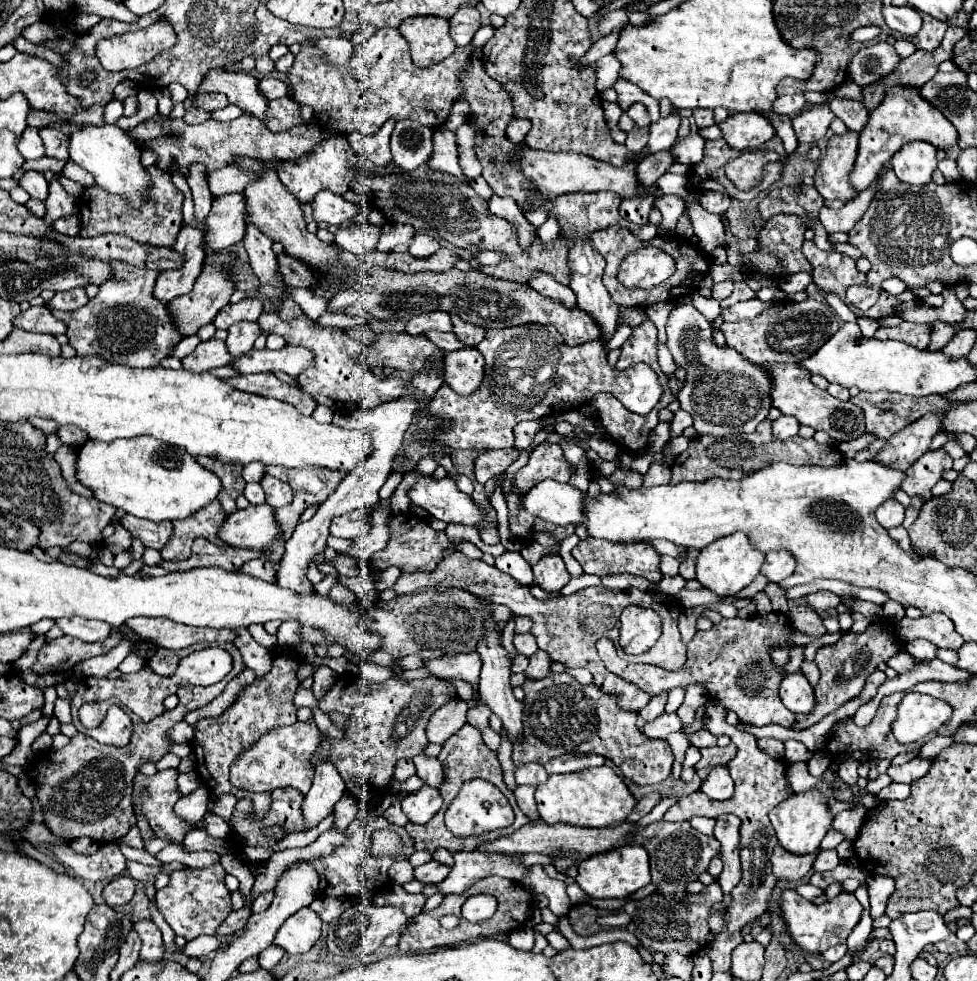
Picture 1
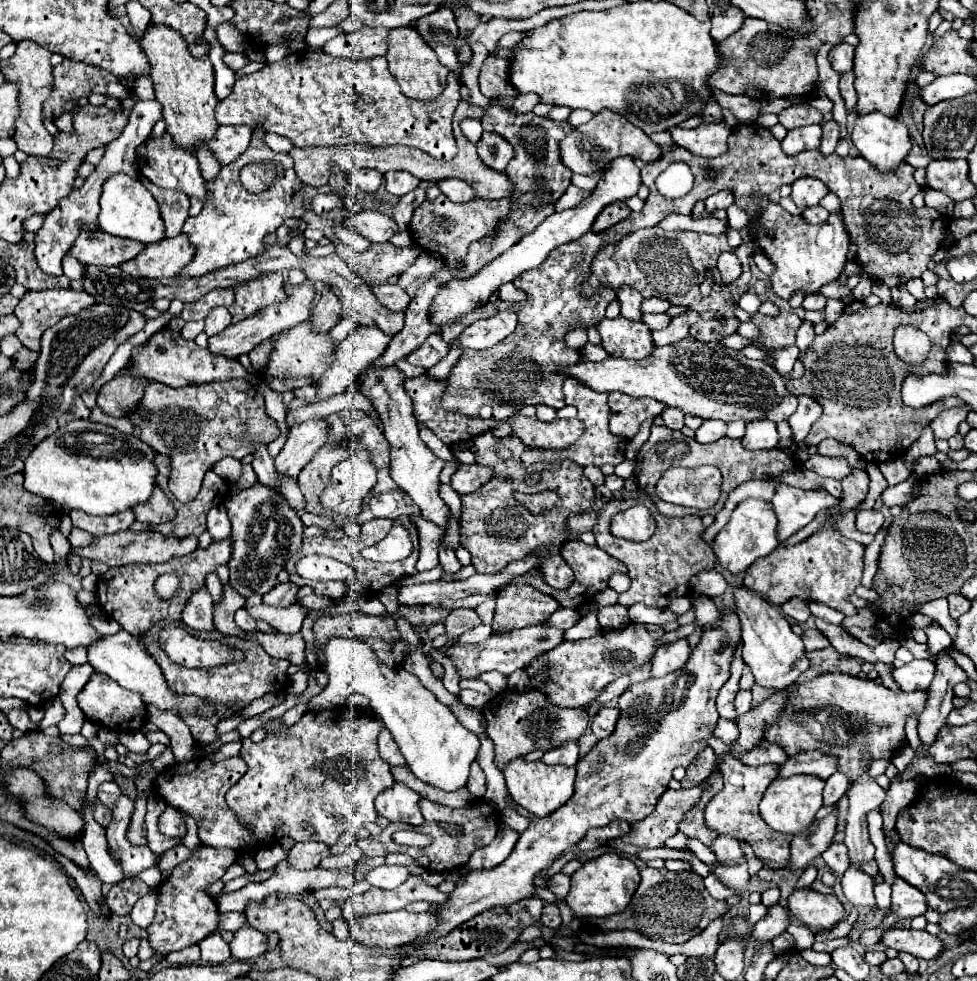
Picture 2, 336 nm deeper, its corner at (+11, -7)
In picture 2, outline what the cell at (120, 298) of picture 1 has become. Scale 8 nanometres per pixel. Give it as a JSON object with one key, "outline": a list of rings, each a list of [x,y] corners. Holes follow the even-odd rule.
{"outline":[[[54,288],[54,290],[40,290],[40,292],[34,292],[34,290],[28,290],[18,306],[14,308],[14,316],[20,320],[20,328],[16,330],[16,338],[28,348],[28,350],[34,350],[38,352],[40,350],[40,336],[46,328],[54,326],[60,318],[68,316],[68,314],[78,314],[80,310],[88,308],[94,304],[94,298],[88,294],[88,292],[76,292],[76,290],[62,290],[62,288]]]}

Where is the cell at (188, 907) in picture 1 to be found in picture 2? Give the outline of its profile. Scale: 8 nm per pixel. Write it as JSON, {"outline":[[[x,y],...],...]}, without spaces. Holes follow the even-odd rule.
{"outline":[[[198,846],[194,854],[178,864],[170,878],[156,888],[160,902],[156,906],[156,918],[148,926],[148,940],[154,952],[168,954],[174,950],[188,948],[192,944],[198,944],[212,932],[216,932],[218,926],[218,908],[212,896],[206,892],[206,886],[220,880],[228,866],[236,860],[236,852],[228,848],[212,848],[212,846]]]}

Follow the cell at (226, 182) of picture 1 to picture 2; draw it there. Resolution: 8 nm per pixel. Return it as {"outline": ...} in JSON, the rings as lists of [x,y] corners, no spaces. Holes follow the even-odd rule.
{"outline":[[[82,232],[68,252],[82,264],[120,266],[144,250],[144,244],[128,238],[118,238],[106,232]]]}

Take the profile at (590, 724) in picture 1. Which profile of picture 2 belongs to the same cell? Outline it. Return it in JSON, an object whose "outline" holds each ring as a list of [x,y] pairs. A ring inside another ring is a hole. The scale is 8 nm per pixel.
{"outline":[[[504,690],[484,706],[484,718],[486,718],[486,732],[496,748],[494,762],[500,770],[504,770],[504,766],[510,760],[524,756],[532,750],[540,748],[552,750],[568,740],[578,740],[590,722],[586,710],[554,706],[546,700],[546,696],[540,690],[530,690],[530,692]]]}

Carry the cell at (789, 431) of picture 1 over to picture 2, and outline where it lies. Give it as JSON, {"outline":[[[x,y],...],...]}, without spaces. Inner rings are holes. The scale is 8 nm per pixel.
{"outline":[[[756,420],[756,422],[748,422],[746,424],[746,434],[742,438],[744,448],[748,450],[770,450],[778,444],[778,432],[776,432],[776,424],[772,424],[770,420]]]}

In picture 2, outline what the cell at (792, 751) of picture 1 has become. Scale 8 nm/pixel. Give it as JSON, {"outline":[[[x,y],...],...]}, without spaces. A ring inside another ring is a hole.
{"outline":[[[840,672],[822,674],[800,684],[798,688],[788,688],[784,716],[780,716],[776,724],[768,724],[768,728],[764,728],[764,738],[782,746],[788,756],[796,756],[808,750],[832,752],[832,756],[838,758],[838,770],[844,772],[850,780],[856,780],[862,774],[862,744],[868,744],[874,760],[890,760],[894,750],[900,750],[906,744],[906,718],[910,714],[920,714],[926,706],[926,698],[926,692],[894,692],[878,682],[858,676],[852,678]]]}

